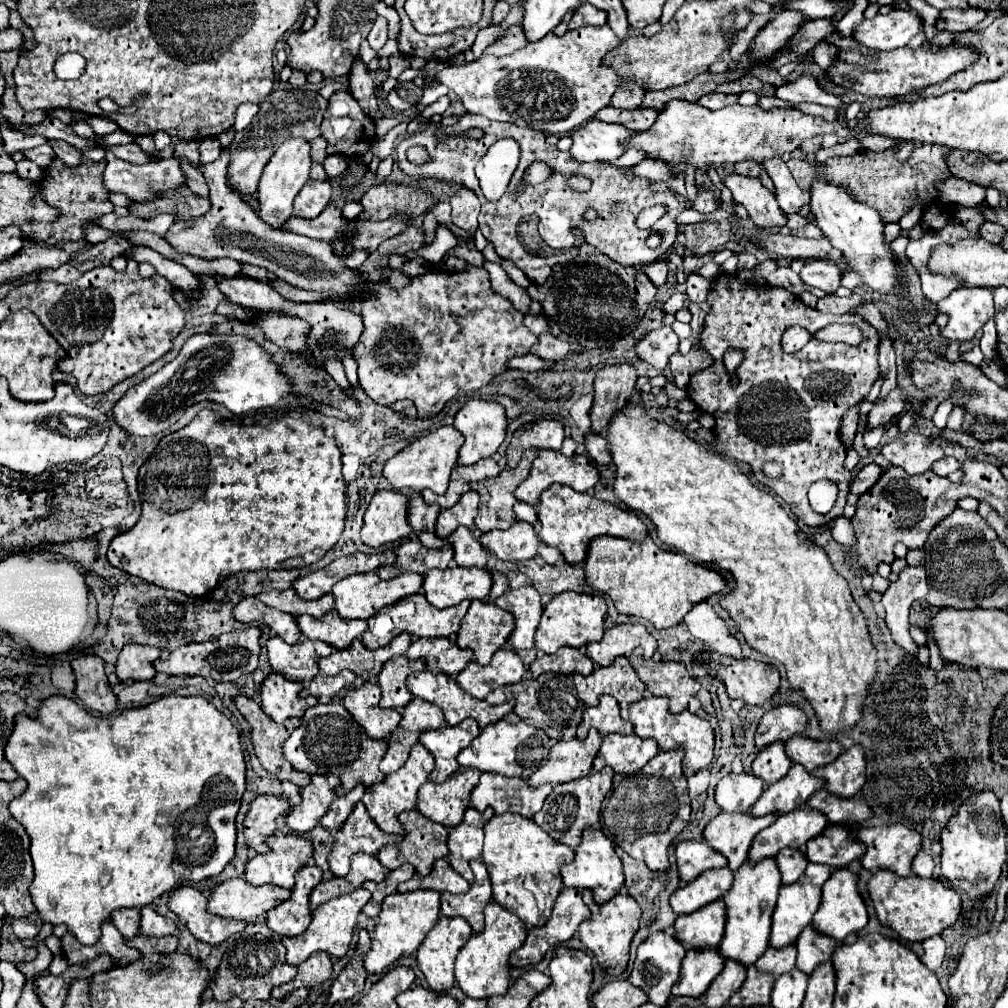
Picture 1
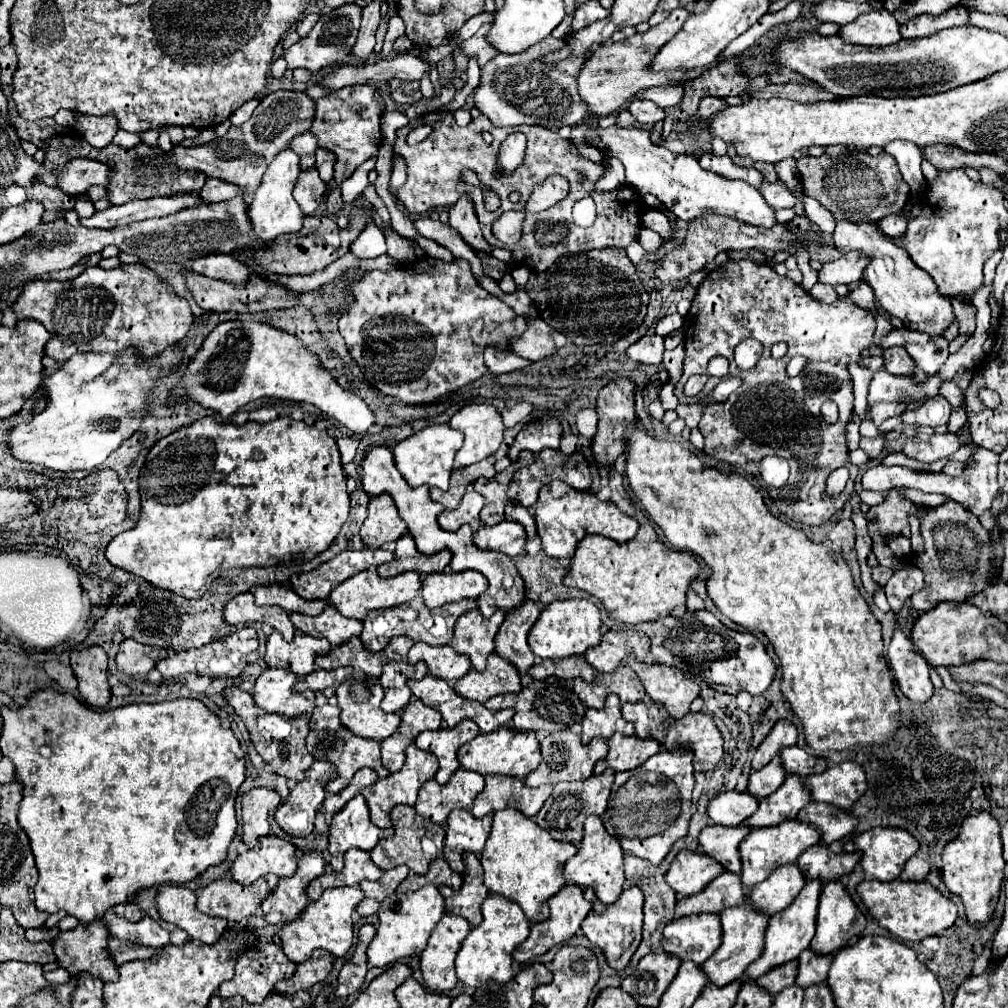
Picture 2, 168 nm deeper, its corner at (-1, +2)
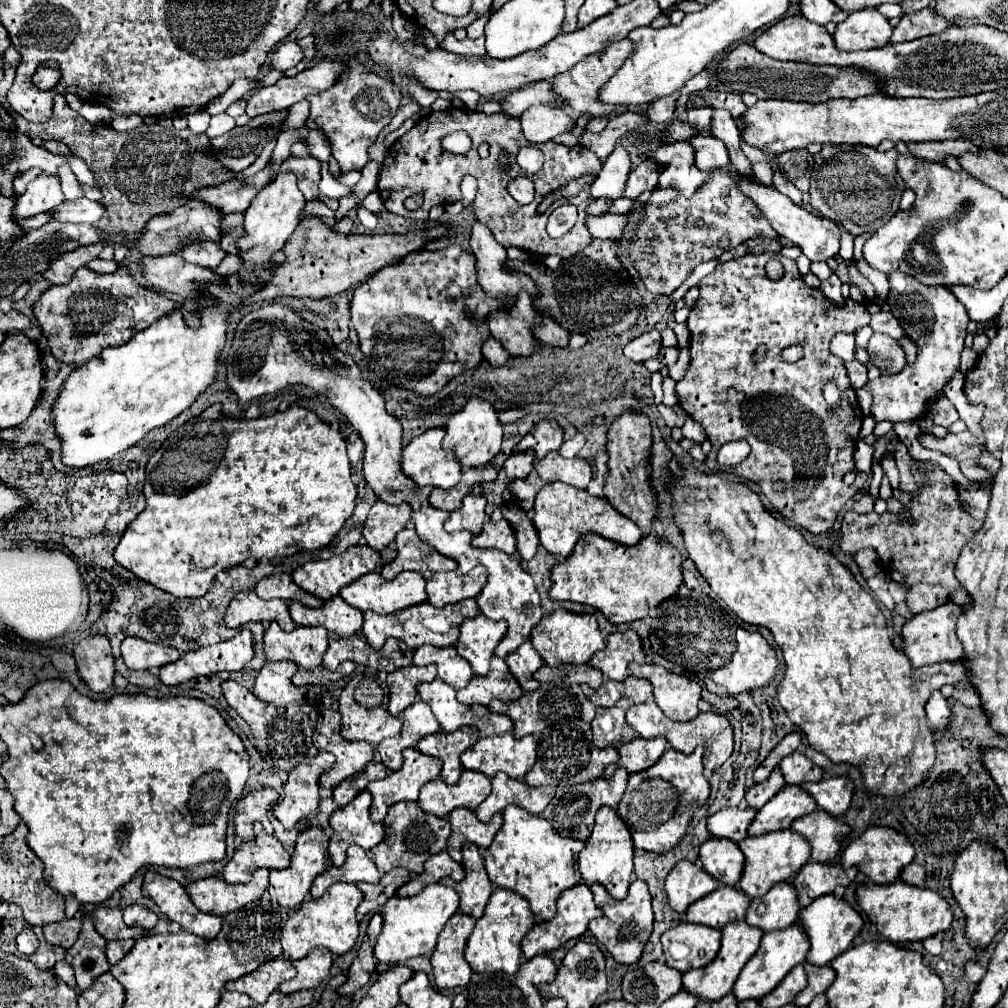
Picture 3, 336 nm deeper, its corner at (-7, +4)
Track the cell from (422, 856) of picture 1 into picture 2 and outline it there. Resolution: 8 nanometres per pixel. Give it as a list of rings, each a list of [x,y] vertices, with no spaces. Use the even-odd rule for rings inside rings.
[[[395,806],[391,810],[391,822],[393,822],[393,830],[395,834],[391,838],[383,838],[373,850],[371,850],[371,858],[373,862],[381,868],[381,870],[391,870],[395,866],[409,866],[415,874],[427,874],[429,864],[435,858],[443,856],[443,844],[445,844],[445,830],[441,824],[433,824],[425,818],[421,818],[413,806]]]

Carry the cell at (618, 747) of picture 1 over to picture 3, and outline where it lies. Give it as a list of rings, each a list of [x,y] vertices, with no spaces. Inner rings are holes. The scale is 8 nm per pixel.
[[[635,738],[631,742],[617,744],[617,750],[621,756],[617,766],[625,768],[629,774],[635,774],[635,772],[651,768],[661,758],[661,754],[667,750],[667,740],[663,740],[663,738],[653,738],[653,740]]]

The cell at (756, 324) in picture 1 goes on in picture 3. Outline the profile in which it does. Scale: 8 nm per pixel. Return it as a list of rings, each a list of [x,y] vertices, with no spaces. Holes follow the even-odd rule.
[[[773,252],[745,254],[741,258],[721,262],[717,264],[715,272],[697,282],[697,288],[699,298],[687,318],[687,328],[691,334],[691,362],[685,376],[677,382],[675,390],[679,396],[679,406],[685,410],[687,416],[691,416],[705,428],[707,438],[713,444],[713,450],[705,458],[707,468],[713,472],[729,472],[759,484],[771,506],[783,518],[795,522],[811,534],[827,532],[833,526],[839,510],[867,482],[867,474],[857,472],[857,478],[851,486],[843,484],[843,476],[855,470],[853,450],[861,430],[863,414],[857,404],[855,390],[847,378],[843,360],[829,352],[829,340],[837,332],[855,334],[857,328],[869,324],[871,314],[863,304],[847,304],[843,308],[833,306],[825,296],[821,296],[821,290],[809,288],[803,282],[803,276],[799,274],[793,260]],[[771,258],[781,260],[785,266],[785,276],[777,282],[765,276],[765,264]],[[759,344],[765,346],[765,356],[755,360],[755,350],[759,348]],[[791,344],[801,344],[805,350],[805,356],[795,364],[789,364],[781,358],[781,352]],[[829,380],[835,380],[841,392],[837,406],[827,406],[827,402],[823,400],[823,386]],[[741,438],[747,440],[747,444],[751,446],[751,454],[739,466],[721,468],[717,464],[719,448],[731,440]],[[775,480],[787,482],[787,490],[781,494],[775,492]]]

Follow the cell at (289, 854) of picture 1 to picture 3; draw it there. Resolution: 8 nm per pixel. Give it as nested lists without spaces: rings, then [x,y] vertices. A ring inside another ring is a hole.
[[[253,824],[255,840],[245,842],[235,848],[233,858],[223,866],[221,878],[229,884],[245,884],[253,878],[253,870],[269,868],[279,870],[287,868],[291,854],[283,848],[283,844],[275,838],[265,834],[261,824]]]

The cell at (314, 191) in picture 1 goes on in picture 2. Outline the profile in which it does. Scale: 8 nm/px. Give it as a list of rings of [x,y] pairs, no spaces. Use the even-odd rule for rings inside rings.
[[[311,168],[311,170],[305,170],[299,174],[293,196],[303,214],[313,214],[319,208],[319,204],[325,200],[327,190],[329,190],[329,184],[325,180],[321,180],[321,176],[315,168]]]

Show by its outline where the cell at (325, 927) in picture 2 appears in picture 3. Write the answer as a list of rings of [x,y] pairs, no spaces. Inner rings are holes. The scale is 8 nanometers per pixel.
[[[337,882],[321,898],[303,902],[281,928],[283,952],[289,954],[291,960],[305,958],[307,952],[317,946],[325,946],[327,950],[331,950],[337,956],[349,952],[355,946],[357,936],[359,936],[359,922],[355,918],[355,910],[361,904],[361,900],[363,900],[363,896],[355,884]]]

